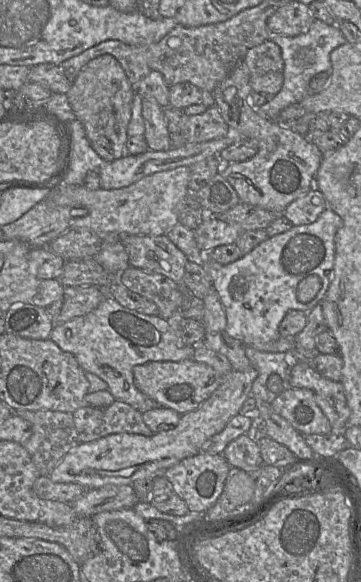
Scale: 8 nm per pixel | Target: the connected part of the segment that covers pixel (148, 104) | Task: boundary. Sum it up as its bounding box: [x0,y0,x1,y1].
[142,99,171,150]

